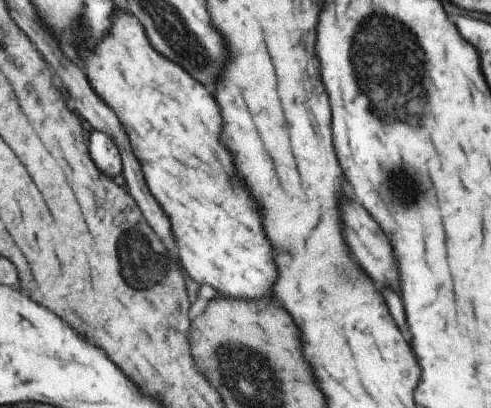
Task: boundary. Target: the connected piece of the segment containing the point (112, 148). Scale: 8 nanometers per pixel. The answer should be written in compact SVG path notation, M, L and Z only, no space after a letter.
M94 132L90 138L90 154L94 162L98 162L98 168L104 174L110 174L110 178L122 174L122 156L114 140L104 132Z

